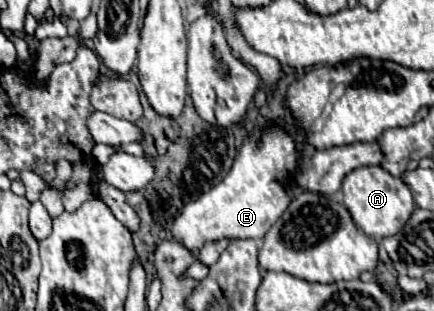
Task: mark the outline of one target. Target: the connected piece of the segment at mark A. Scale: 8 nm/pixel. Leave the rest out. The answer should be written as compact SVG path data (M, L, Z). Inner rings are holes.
M362 166L352 170L342 182L342 192L344 192L344 206L350 210L356 226L366 236L378 240L394 236L408 222L410 214L416 208L406 182L402 182L402 178L394 178L382 166Z

